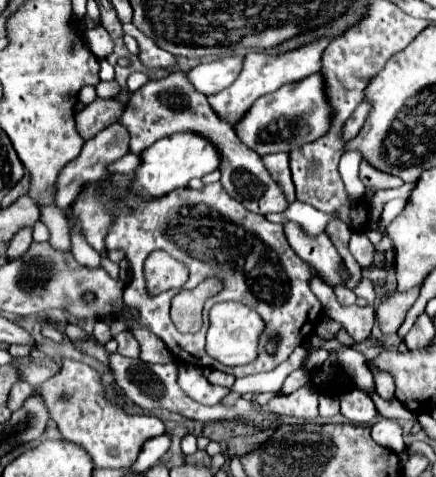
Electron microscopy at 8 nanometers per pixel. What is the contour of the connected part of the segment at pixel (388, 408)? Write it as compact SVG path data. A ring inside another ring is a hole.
M374 395L372 401L376 403L378 413L380 413L382 417L386 417L386 419L406 419L406 421L416 419L416 413L410 411L410 409L406 409L406 407L404 407L400 401L396 401L396 399L394 399L394 401L384 401L382 397Z

